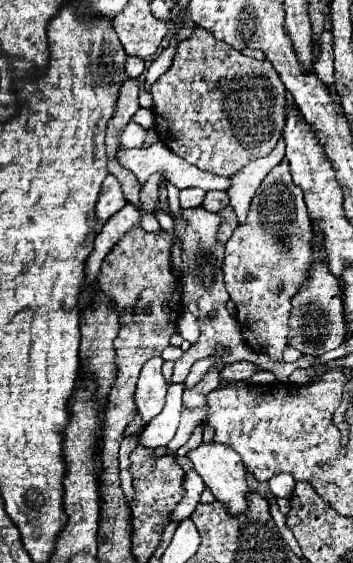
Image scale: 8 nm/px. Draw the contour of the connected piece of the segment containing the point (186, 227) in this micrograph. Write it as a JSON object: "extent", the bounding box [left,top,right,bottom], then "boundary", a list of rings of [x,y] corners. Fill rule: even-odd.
{"extent":[169,207,316,389],"boundary":[[[197,207],[197,209],[189,209],[189,211],[183,211],[183,221],[177,221],[175,219],[175,229],[183,241],[183,261],[185,261],[185,271],[183,271],[183,277],[181,277],[181,285],[183,285],[183,295],[181,295],[181,305],[191,311],[197,321],[199,321],[199,339],[181,355],[181,359],[175,361],[175,369],[173,369],[173,375],[169,379],[169,385],[171,383],[185,383],[187,379],[187,373],[191,369],[191,365],[205,357],[205,355],[211,355],[213,353],[213,347],[217,343],[225,343],[225,347],[229,347],[229,355],[225,359],[221,359],[221,363],[217,363],[217,367],[213,367],[211,375],[213,375],[213,385],[211,389],[215,389],[219,385],[219,375],[215,375],[223,365],[227,363],[237,363],[237,361],[251,361],[255,363],[257,367],[263,367],[263,369],[269,369],[273,371],[276,376],[276,383],[289,383],[289,376],[297,368],[311,367],[316,357],[309,355],[302,355],[297,361],[292,363],[276,362],[271,359],[265,359],[265,355],[257,355],[255,351],[249,351],[247,343],[243,341],[243,335],[241,335],[241,329],[237,327],[237,321],[229,315],[225,303],[229,301],[229,293],[225,291],[225,285],[223,285],[223,271],[221,271],[221,255],[223,255],[223,245],[217,243],[215,235],[217,235],[217,227],[221,223],[219,215],[217,213],[209,213],[205,211],[203,207]]]}

